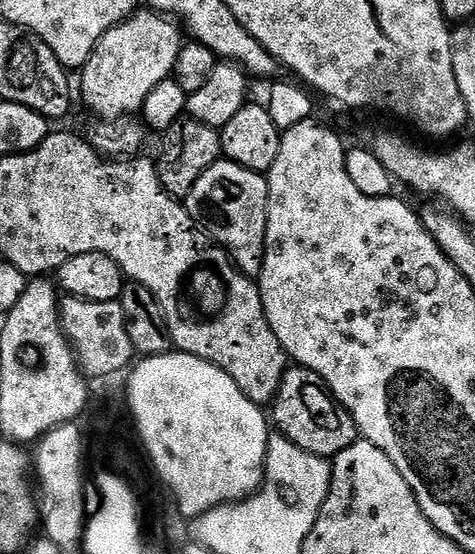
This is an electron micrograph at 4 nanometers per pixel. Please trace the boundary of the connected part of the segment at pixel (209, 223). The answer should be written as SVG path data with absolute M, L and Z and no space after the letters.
M219 158L198 181L194 181L194 189L190 189L186 200L190 217L201 224L205 231L227 251L243 275L259 276L260 266L264 260L264 246L266 245L266 217L268 216L268 180L261 172L251 171L242 165L226 158Z

